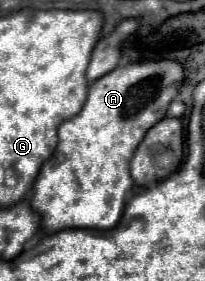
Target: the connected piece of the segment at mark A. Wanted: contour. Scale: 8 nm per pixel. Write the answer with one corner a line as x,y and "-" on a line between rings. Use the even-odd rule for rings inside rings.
142,59
136,63
126,63
122,67
116,67
114,71
106,73
104,77
96,79
90,85
88,99
82,111
60,125
58,147
54,155
42,165
40,175
34,183
34,195
30,199
30,205
34,207
34,211
42,215
42,227
48,233
70,229
70,227
110,229
114,227
114,223
118,223
124,209
124,195
134,185
130,175
130,159
138,143
144,139
146,131
154,123
166,117
168,105
178,95
182,83
184,83
184,67
180,61

